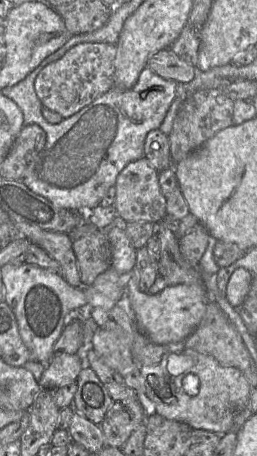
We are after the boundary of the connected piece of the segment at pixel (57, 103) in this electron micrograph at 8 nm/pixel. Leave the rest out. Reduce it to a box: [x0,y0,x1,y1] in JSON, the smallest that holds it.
[35,42,116,118]

